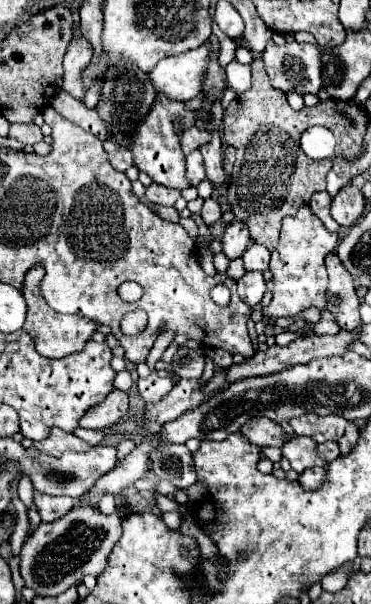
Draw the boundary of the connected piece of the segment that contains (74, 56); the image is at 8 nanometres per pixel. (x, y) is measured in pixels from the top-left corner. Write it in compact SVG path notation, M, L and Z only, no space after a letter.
M82 35L72 39L70 47L68 47L68 53L64 57L62 89L78 101L84 101L84 95L86 95L86 89L82 85L82 69L90 63L90 59L92 59L92 49L90 49L88 39L82 37Z

